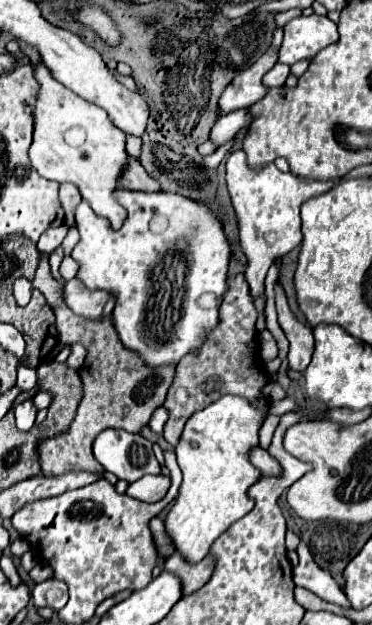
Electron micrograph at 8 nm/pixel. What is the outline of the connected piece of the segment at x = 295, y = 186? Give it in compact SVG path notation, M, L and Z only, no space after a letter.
M233 151L227 157L227 185L229 185L233 209L239 217L239 241L241 241L241 247L243 247L247 259L249 259L249 265L245 269L245 281L251 289L251 299L255 301L257 297L263 295L265 275L267 275L273 259L293 251L301 243L301 219L299 219L301 203L311 199L311 197L317 197L321 193L327 193L333 187L333 183L331 181L309 181L309 183L305 183L303 179L295 177L293 173L281 173L273 163L255 171L247 165L247 155L243 151Z

